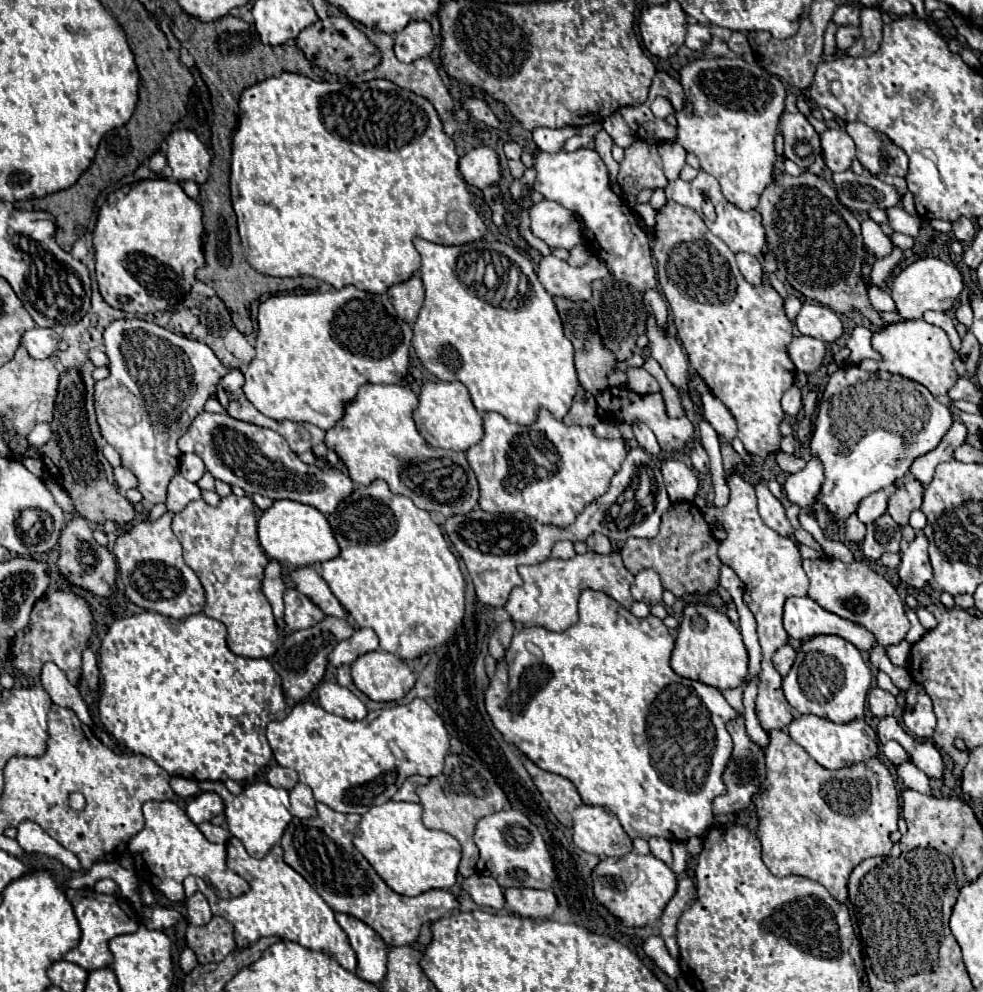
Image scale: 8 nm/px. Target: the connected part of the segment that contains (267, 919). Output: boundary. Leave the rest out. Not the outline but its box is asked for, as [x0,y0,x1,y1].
[184,837,356,971]

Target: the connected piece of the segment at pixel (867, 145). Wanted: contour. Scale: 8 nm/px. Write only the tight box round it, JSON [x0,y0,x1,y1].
[846,123,908,177]

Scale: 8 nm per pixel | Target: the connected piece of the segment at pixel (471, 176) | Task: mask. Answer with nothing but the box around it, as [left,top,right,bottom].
[460,145,496,189]

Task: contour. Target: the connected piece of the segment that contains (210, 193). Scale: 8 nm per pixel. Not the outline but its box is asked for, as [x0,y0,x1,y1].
[196,179,300,335]

